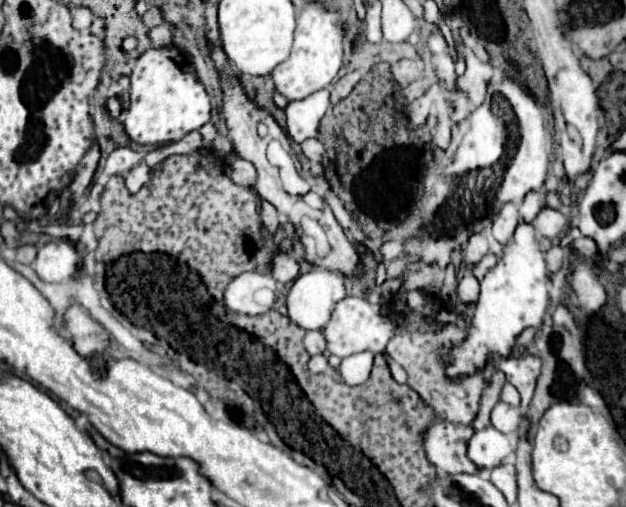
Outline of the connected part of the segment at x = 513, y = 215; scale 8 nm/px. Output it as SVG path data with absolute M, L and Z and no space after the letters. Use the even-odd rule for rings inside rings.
M513 203L503 205L503 207L501 207L501 213L497 213L497 217L493 217L493 227L491 227L493 237L495 237L501 245L505 245L505 243L511 239L511 235L513 235L513 231L515 231L517 223L519 223L517 205L513 205Z

